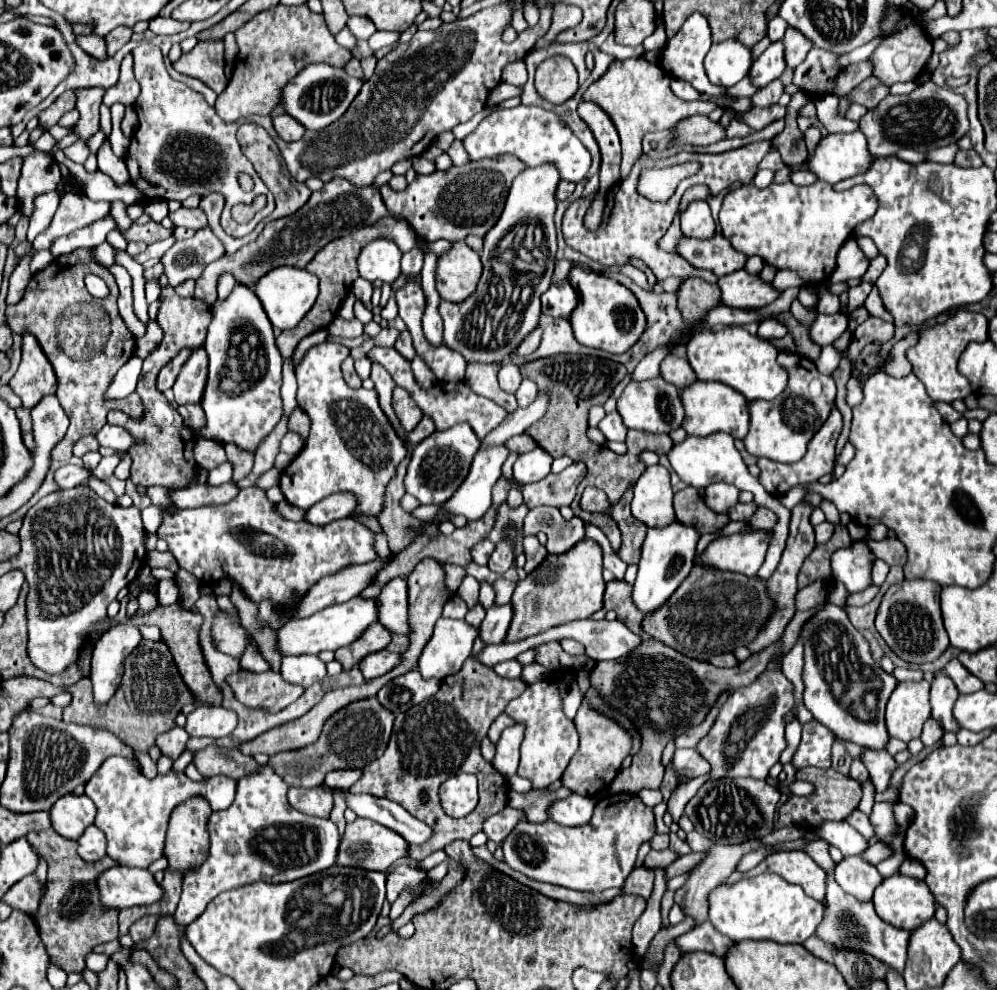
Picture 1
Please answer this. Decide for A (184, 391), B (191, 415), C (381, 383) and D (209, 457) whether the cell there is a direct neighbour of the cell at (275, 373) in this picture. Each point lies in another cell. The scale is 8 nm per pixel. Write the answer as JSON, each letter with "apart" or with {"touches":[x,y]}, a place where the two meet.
{"A":{"touches":[207,373]},"B":{"touches":[204,417]},"C":"apart","D":{"touches":[212,441]}}

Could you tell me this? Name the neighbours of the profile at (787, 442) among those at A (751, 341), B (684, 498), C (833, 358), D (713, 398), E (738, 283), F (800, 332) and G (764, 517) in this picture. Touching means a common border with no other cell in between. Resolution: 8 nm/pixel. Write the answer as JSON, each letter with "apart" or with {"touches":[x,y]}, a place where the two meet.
{"A":{"touches":[785,386]},"B":"apart","C":{"touches":[819,371]},"D":{"touches":[748,420]},"E":"apart","F":{"touches":[806,357]},"G":"apart"}

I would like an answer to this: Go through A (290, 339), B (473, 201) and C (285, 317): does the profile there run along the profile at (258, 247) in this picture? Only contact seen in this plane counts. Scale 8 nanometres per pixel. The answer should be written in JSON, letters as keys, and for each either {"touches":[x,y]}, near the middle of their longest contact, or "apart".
{"A":{"touches":[346,235]},"B":{"touches":[384,204]},"C":{"touches":[277,266]}}

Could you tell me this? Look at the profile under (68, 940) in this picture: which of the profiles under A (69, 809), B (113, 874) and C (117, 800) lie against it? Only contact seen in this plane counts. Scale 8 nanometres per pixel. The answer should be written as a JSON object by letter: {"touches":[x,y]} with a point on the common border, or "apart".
{"A":{"touches":[62,835]},"B":{"touches":[97,892]},"C":{"touches":[112,859]}}

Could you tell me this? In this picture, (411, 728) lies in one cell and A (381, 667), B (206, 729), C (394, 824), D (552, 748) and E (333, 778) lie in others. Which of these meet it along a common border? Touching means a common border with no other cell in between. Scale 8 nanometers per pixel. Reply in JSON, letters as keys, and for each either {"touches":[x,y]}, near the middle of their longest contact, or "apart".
{"A":"apart","B":"apart","C":{"touches":[401,807]},"D":{"touches":[514,697]},"E":{"touches":[357,780]}}

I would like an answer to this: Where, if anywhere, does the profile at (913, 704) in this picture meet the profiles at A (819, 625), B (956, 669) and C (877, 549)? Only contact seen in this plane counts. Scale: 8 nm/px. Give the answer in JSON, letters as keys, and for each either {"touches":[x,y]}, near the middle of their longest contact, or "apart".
{"A":{"touches":[885,708]},"B":"apart","C":"apart"}

